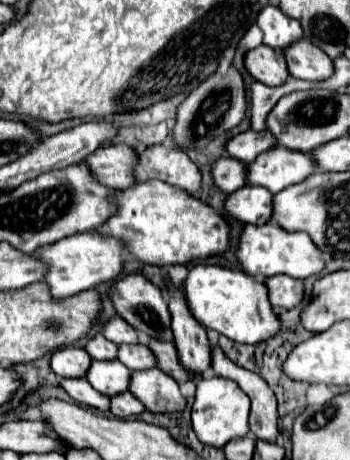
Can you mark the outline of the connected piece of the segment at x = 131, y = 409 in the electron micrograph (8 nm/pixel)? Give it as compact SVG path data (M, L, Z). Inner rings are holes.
M123 392L123 394L113 394L109 396L111 406L109 412L117 418L129 418L135 414L141 414L145 410L145 406L131 394L131 392Z

